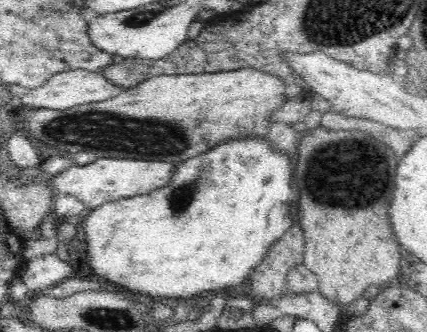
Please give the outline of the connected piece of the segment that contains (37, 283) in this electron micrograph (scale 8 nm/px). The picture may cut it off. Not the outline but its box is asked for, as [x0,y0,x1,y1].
[22,253,77,296]

